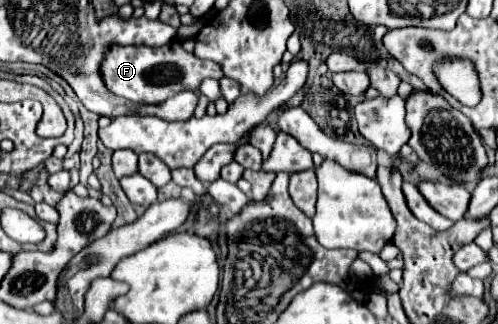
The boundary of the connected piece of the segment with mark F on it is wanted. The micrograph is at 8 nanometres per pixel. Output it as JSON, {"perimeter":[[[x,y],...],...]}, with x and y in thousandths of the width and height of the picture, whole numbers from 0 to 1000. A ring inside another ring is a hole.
{"perimeter":[[[347,120],[343,133],[327,145],[239,145],[227,139],[211,164],[211,182],[203,194],[203,219],[211,238],[211,262],[219,262],[219,281],[227,281],[239,299],[251,299],[255,312],[267,312],[275,324],[315,324],[331,306],[363,287],[363,281],[388,281],[400,293],[400,336],[404,355],[412,355],[420,306],[404,293],[400,262],[416,241],[446,241],[448,219],[440,198],[396,182],[388,164],[376,164],[359,120]],[[303,157],[303,164],[299,164]],[[303,188],[303,219],[299,219]]]}

